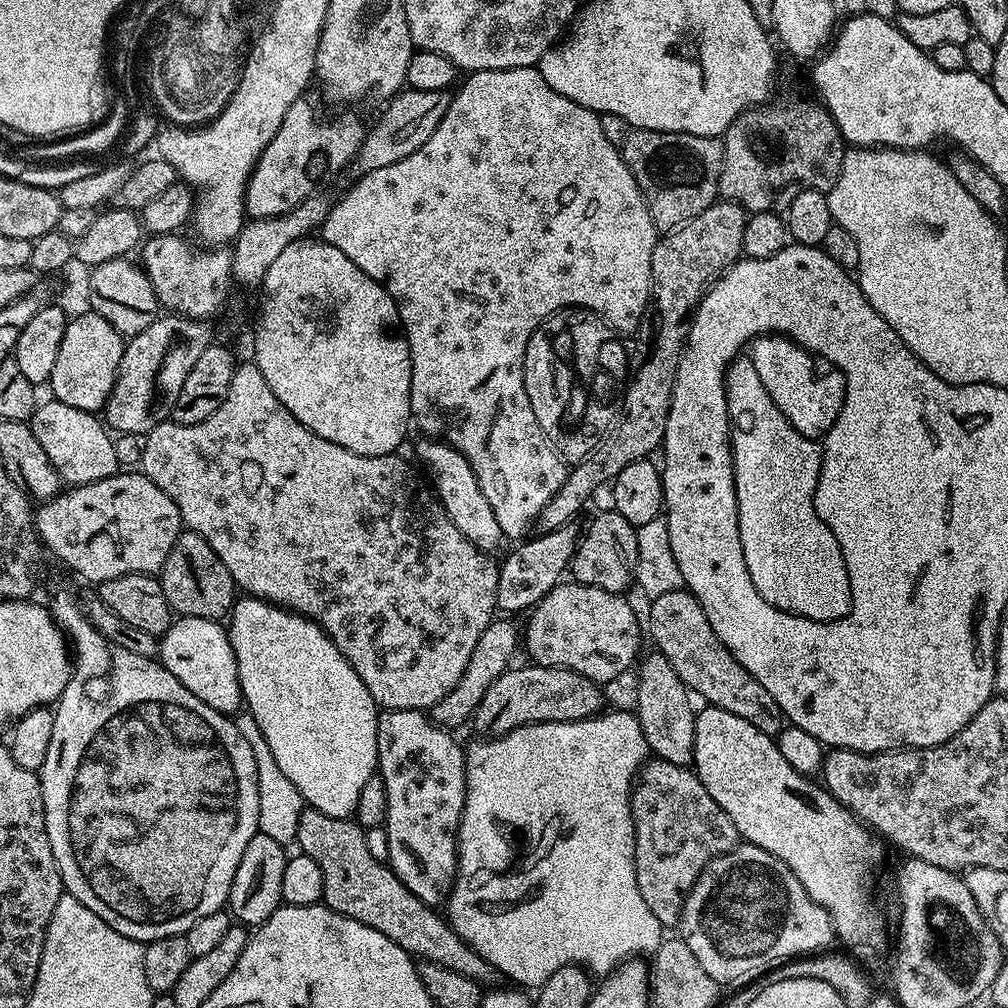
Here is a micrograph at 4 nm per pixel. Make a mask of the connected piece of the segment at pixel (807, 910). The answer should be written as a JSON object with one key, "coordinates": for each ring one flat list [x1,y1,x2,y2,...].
{"coordinates":[[747,842,737,843,735,848,714,857,706,865,684,897,678,931,679,939,690,946,702,970,706,970,706,974,710,974,710,978,721,986,743,986,759,981,759,976,766,975,771,968,780,968,787,960,795,961,819,953,834,940,832,920,827,910,810,899,802,882,794,878,790,866,781,863,777,856]]}

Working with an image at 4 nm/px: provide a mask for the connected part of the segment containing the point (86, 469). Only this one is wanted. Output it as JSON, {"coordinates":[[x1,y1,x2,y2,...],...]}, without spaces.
{"coordinates":[[48,398,45,404,43,401,30,417,34,438,42,444,42,450,46,450,65,485,98,482,102,478,115,476,118,471,116,448,108,437,109,429,96,419,93,413,66,406,66,402,55,398]]}

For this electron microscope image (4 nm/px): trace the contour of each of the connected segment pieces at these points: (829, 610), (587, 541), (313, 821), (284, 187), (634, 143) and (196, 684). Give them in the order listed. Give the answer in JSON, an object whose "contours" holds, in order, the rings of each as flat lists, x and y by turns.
{"contours":[[[737,358,724,375,724,389,728,399,728,422,732,441,732,465,738,506,738,530,742,538,742,554,754,590,783,612,807,620,840,620,852,608,850,574,838,538,830,534,826,522,816,513,816,487,822,466,821,445,815,439,804,437,783,416,762,386,754,362]],[[607,510,608,512,600,512,588,524,588,529,583,529,582,535,577,539,576,552,572,555,570,565,570,576,577,584,585,584,586,586,594,586,598,590,606,590,607,592,627,593,628,587,632,584,632,579,637,579,638,569,641,567,640,555,638,554,638,538,636,537,637,525,626,522,626,518,622,518,622,514,618,514,615,510]],[[305,807,298,818,298,834,295,843,300,844,303,855,314,858,322,870,324,883,323,903,346,918,354,918,378,934,386,934,390,942,402,946,408,955,446,966,481,986,495,985,498,973,452,929,451,924,437,909,422,902,399,880,387,863,380,863,367,849,365,829,355,819,330,818,322,810]],[[302,95,286,110,286,118,274,134,274,138,262,150,258,162,252,171,252,177,248,180,248,194,246,197,246,212,253,220,262,218,274,218,294,210,308,196,313,195,312,176,324,176,328,168,332,172,340,172,347,169,356,158,356,151,362,146,366,124,360,121,360,116,356,110,336,110,340,112,323,112,314,101,308,100,307,95]],[[638,128,629,131,626,142,622,145,622,155,630,174,640,187,646,206,657,229,675,230,681,224,688,224,695,216,702,214,711,204,717,203,720,196,720,175,724,161,723,143,715,136,695,136,685,132,655,132]],[[180,616,173,619,167,632,160,640,160,655,166,670,190,690,190,694,197,696,206,706,225,714,237,711,232,701,238,692,234,683,234,657,232,643,228,640,228,633,223,623,197,616]]]}

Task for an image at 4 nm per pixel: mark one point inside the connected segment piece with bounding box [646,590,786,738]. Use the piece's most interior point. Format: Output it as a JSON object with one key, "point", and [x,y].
{"point":[678,625]}

